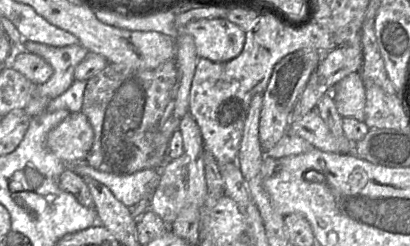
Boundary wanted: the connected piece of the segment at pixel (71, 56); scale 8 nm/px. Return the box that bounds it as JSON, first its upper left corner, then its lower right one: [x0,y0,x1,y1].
[23,40,89,100]

